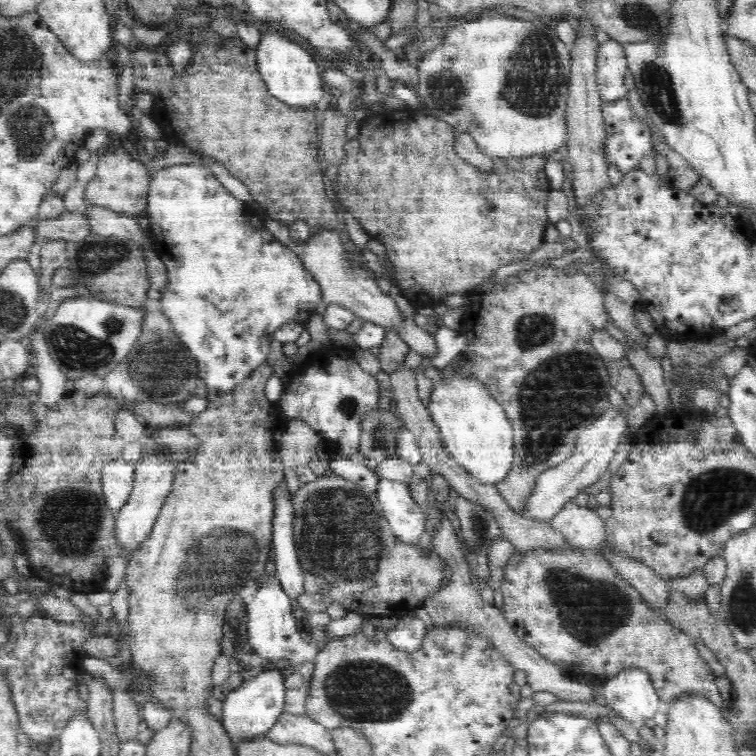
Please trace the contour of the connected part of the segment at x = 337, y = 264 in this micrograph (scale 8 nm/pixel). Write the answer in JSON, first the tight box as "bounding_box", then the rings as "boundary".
{"bounding_box":[265,219,438,358],"boundary":[[[271,219],[266,222],[265,226],[274,233],[278,240],[284,240],[286,244],[292,245],[294,252],[299,254],[305,267],[320,285],[323,304],[340,303],[352,312],[356,319],[361,318],[365,322],[374,323],[385,330],[394,331],[394,334],[398,335],[398,338],[406,344],[409,350],[416,352],[417,355],[432,358],[438,354],[438,341],[434,333],[432,334],[418,326],[412,316],[405,316],[405,312],[401,311],[396,297],[390,293],[382,292],[376,284],[374,276],[370,276],[366,271],[354,273],[350,269],[348,262],[344,260],[345,252],[340,238],[340,230],[333,228],[333,226],[316,229],[310,240],[302,245],[296,245],[291,244],[290,239],[288,239],[287,225]]]}

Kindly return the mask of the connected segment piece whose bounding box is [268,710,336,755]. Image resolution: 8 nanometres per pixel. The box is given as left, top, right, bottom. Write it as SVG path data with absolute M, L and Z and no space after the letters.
M282 710L268 733L273 740L301 741L302 744L309 744L333 755L336 751L335 744L329 732L330 729L305 712L292 713Z

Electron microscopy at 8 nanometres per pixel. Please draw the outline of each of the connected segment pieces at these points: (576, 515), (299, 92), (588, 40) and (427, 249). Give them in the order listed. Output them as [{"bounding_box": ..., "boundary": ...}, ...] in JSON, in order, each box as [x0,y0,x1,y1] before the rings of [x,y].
[{"bounding_box":[548,503,606,549],"boundary":[[[566,503],[548,522],[572,546],[597,549],[606,540],[605,521],[588,507]]]},{"bounding_box":[254,32,322,106],"boundary":[[[259,32],[258,44],[254,48],[260,76],[270,94],[294,106],[310,106],[322,98],[322,77],[315,56],[290,39],[284,32]]]},{"bounding_box":[568,29,609,207],"boundary":[[[596,29],[586,32],[586,34],[577,36],[574,42],[572,65],[569,82],[569,108],[568,108],[568,160],[572,165],[573,173],[573,191],[578,207],[583,202],[588,192],[594,192],[596,188],[602,188],[609,181],[607,175],[606,157],[602,156],[603,124],[601,113],[601,98],[596,88],[595,77],[595,54],[597,42],[594,39]]]},{"bounding_box":[332,106,553,310],"boundary":[[[410,106],[370,114],[362,127],[359,135],[346,143],[346,162],[332,188],[341,206],[353,213],[370,237],[384,245],[389,280],[414,310],[434,308],[450,294],[467,294],[489,280],[500,266],[528,258],[546,241],[547,202],[553,190],[545,172],[548,154],[492,156],[492,170],[478,170],[455,152],[458,130]]]}]

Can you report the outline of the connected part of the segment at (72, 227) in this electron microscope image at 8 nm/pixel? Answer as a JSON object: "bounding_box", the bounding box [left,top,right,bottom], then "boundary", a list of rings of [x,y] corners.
{"bounding_box":[34,213,90,246],"boundary":[[[68,213],[38,219],[34,230],[34,246],[52,241],[90,240],[88,219],[82,213]]]}

